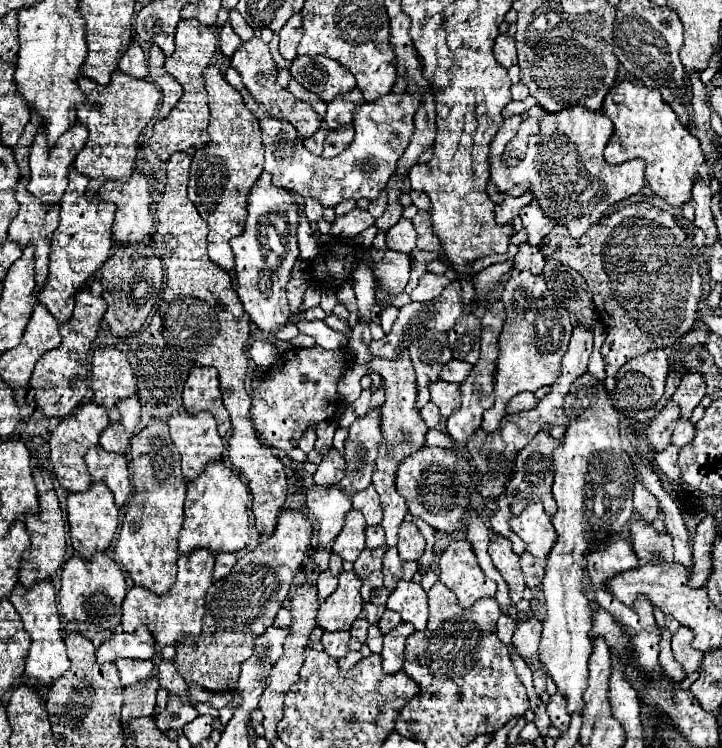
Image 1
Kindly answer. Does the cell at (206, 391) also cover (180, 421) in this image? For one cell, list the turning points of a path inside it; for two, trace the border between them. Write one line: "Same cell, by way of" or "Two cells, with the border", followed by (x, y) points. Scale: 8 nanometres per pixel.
Two cells, with the border (183, 410), (185, 412), (188, 412), (189, 414), (198, 414), (199, 412), (210, 412), (215, 417), (219, 434), (223, 438), (225, 438)

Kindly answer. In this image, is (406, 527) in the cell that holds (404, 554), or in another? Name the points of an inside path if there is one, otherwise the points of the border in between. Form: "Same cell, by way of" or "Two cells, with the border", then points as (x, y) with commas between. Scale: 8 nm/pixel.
Same cell, by way of (411, 550)

